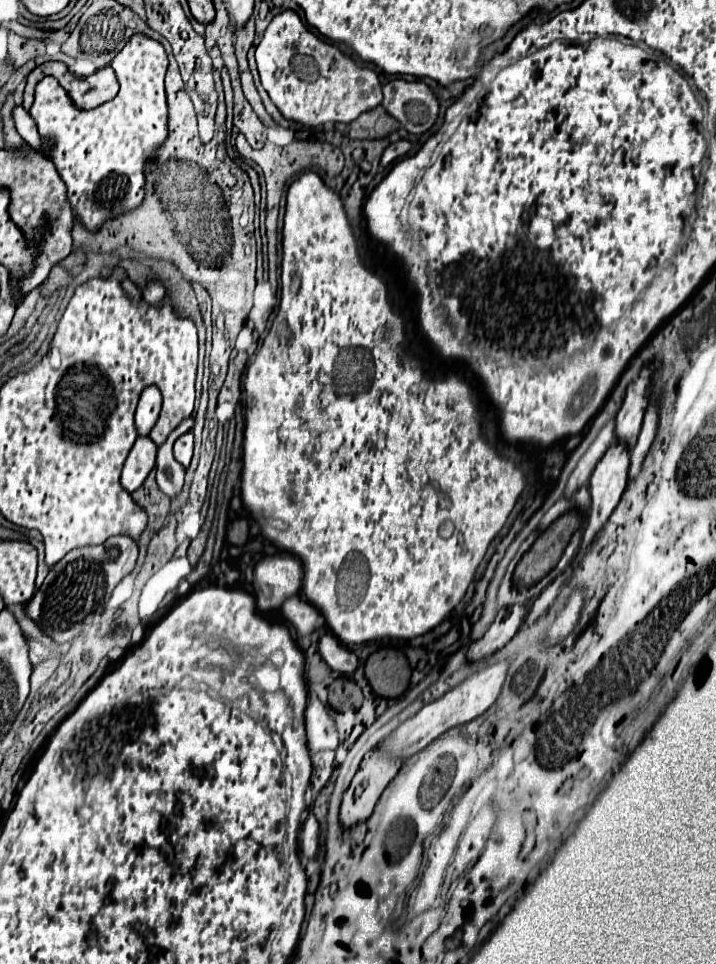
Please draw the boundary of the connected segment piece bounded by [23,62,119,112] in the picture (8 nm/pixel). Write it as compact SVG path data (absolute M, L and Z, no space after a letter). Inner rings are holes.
M47 62L43 66L37 66L27 76L27 86L25 86L25 94L23 94L23 108L27 112L31 110L31 104L33 104L35 86L45 76L53 76L67 90L67 94L75 100L77 108L97 108L99 104L111 100L119 90L119 82L117 82L111 66L97 70L89 78L75 78L63 62Z

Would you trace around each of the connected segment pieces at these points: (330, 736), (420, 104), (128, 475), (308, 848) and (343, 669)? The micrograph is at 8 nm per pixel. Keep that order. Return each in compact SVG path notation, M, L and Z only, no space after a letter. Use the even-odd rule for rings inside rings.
M311 694L307 710L305 710L305 726L307 726L307 742L311 756L321 750L335 750L339 744L335 722L329 714L329 708Z
M391 80L383 86L383 108L409 132L425 134L439 116L439 100L421 80Z
M139 436L121 472L121 488L125 488L125 492L135 492L145 482L147 474L155 466L155 456L157 446L153 440L149 440L149 436Z
M309 814L309 818L303 824L303 830L299 834L299 844L301 844L301 852L305 858L315 858L319 852L319 822L313 814Z
M323 634L319 640L319 654L325 660L325 664L341 674L353 674L355 668L359 666L357 656L345 648L335 636L331 634Z

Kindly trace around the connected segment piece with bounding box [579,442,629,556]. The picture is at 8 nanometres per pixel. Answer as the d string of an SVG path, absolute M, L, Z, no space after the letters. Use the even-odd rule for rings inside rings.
M613 442L599 460L599 464L595 466L589 480L593 502L587 514L587 526L579 556L583 554L583 550L589 548L593 536L603 528L603 524L609 520L611 512L619 504L627 486L627 470L629 470L629 452L623 442Z

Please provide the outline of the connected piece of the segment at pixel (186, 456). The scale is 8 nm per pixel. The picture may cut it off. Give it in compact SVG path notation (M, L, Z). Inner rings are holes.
M183 438L175 440L173 456L175 456L175 460L177 460L183 468L187 468L189 462L191 462L191 456L193 456L193 442L191 442L191 440L183 440Z

